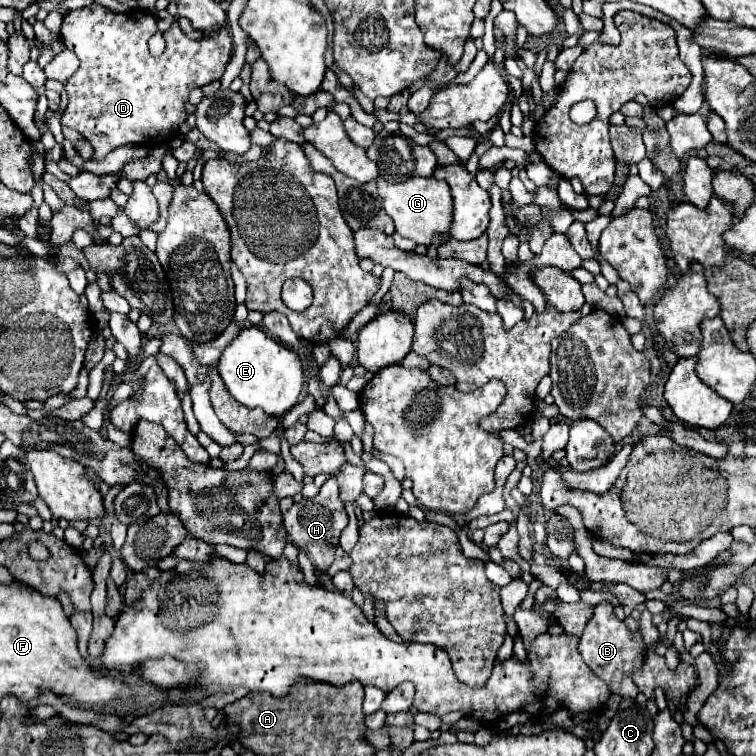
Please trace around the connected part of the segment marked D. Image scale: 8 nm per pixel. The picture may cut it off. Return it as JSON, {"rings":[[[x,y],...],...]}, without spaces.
{"rings":[[[92,3],[90,7],[74,9],[64,15],[60,37],[64,45],[76,53],[76,57],[80,59],[80,67],[66,81],[68,107],[62,115],[62,125],[76,129],[86,141],[90,141],[94,149],[92,161],[102,161],[110,151],[128,143],[138,143],[148,147],[158,147],[168,143],[178,133],[178,127],[186,121],[184,105],[188,101],[188,93],[194,87],[202,87],[214,79],[220,79],[226,69],[226,63],[230,61],[232,37],[226,29],[222,29],[214,37],[192,41],[180,29],[178,21],[174,21],[172,27],[162,33],[166,39],[166,49],[160,57],[154,57],[148,51],[148,39],[156,31],[158,31],[156,17],[142,11],[110,13],[106,7]]]}

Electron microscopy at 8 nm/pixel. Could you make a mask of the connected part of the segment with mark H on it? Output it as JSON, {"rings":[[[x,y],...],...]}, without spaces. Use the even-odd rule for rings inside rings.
{"rings":[[[328,477],[322,485],[320,493],[312,499],[302,499],[296,503],[296,515],[290,515],[290,509],[282,515],[284,517],[284,529],[288,533],[288,539],[308,555],[312,565],[324,573],[332,561],[334,561],[334,549],[338,547],[338,537],[342,529],[348,525],[348,515],[344,511],[342,501],[338,499],[338,483],[334,477]]]}

